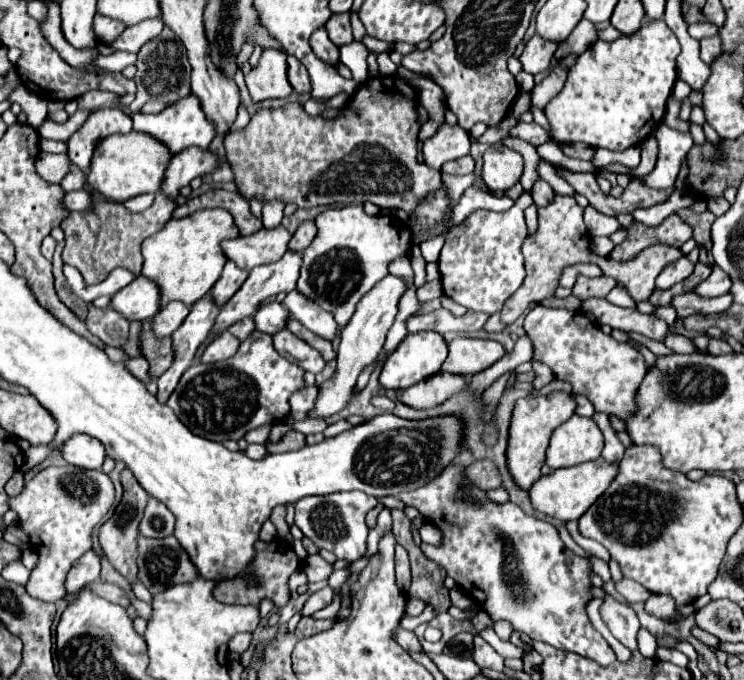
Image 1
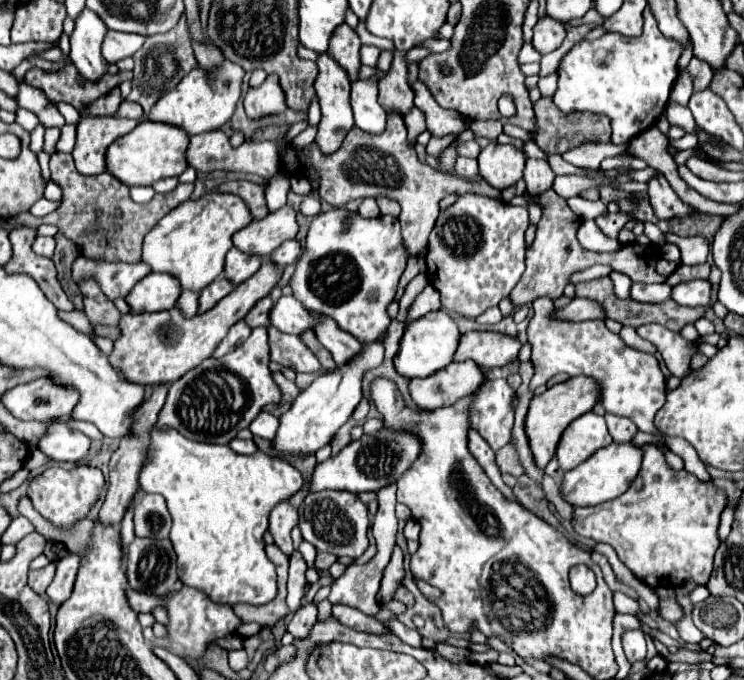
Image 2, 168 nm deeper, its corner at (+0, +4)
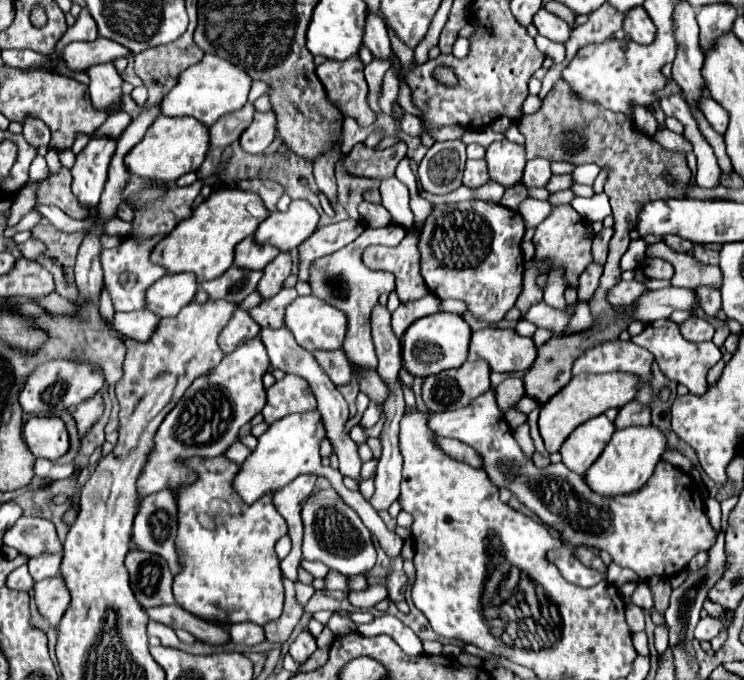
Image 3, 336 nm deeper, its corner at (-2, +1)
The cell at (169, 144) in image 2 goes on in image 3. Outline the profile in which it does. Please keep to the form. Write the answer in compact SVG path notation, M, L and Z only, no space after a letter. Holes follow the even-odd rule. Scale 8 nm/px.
M158 115L154 123L148 127L144 139L132 147L132 151L124 157L124 165L132 175L174 183L184 173L196 171L208 151L208 129L200 125L196 119L168 119L164 115Z

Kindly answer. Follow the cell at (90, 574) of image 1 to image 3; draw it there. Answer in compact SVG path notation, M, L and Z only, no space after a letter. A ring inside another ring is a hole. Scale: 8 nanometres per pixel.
M60 575L38 581L34 585L34 601L40 609L40 613L52 623L58 625L66 607L70 605L70 593L66 589L66 583Z

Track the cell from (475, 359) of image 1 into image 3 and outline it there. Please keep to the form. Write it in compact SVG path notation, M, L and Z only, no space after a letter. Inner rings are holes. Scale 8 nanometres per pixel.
M478 329L472 333L468 361L486 359L492 371L526 371L536 359L536 345L530 337L520 337L514 329Z

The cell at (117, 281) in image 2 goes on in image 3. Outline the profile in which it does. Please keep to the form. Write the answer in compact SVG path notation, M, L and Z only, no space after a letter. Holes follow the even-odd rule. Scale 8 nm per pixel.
M156 237L148 243L136 243L132 239L126 239L118 247L104 249L100 253L100 263L102 263L102 269L104 269L104 283L106 283L106 289L110 293L110 299L114 303L116 311L142 309L146 305L144 303L144 291L166 273L164 267L150 263L150 251L158 243L158 239L160 237Z

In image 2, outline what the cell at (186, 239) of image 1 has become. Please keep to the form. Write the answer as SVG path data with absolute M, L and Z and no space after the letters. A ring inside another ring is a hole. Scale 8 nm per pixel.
M208 192L198 200L186 200L178 208L174 208L168 216L164 216L156 228L144 238L144 250L142 250L142 260L150 264L152 270L160 270L166 274L172 274L180 280L182 288L200 292L206 288L210 282L214 282L222 270L224 270L224 256L232 248L232 236L240 228L248 226L252 222L250 208L246 202L242 202L240 196L234 194L220 194L220 192Z

